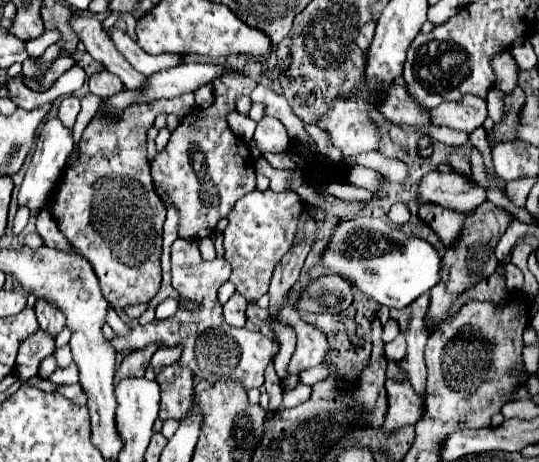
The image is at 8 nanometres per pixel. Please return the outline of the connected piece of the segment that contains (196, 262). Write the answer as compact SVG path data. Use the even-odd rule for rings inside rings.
M182 238L172 244L172 288L184 298L204 304L204 308L198 308L196 312L222 312L216 294L218 288L230 278L230 266L228 262L224 262L224 258L214 258L212 262L204 260L196 244L198 244L196 240L182 240ZM188 292L192 292L192 296L188 296Z

